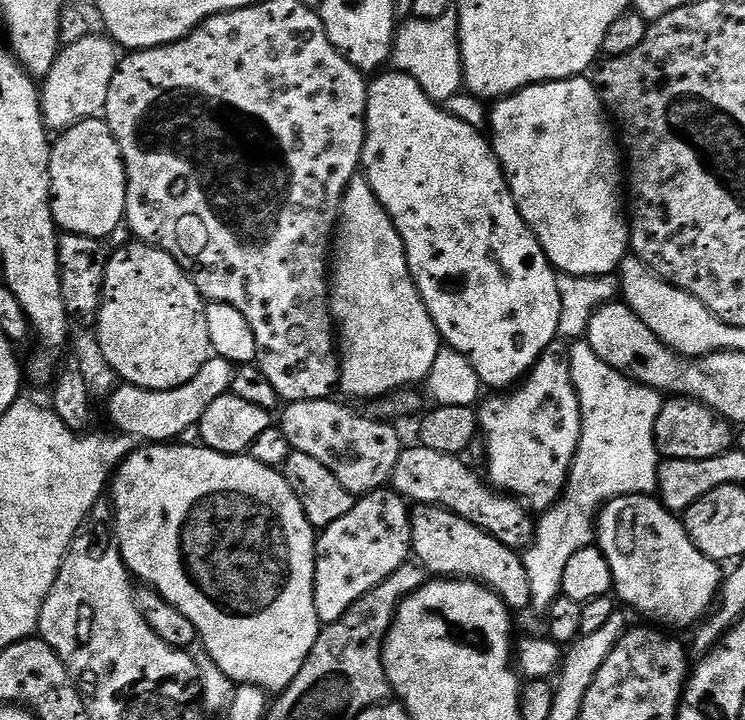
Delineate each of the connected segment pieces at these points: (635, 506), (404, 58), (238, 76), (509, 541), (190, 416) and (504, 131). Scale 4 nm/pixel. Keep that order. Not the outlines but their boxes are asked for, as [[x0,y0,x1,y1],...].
[[596,494,722,630],[390,10,464,102],[102,6,369,401],[390,446,537,550],[108,355,236,442],[490,74,630,276]]

